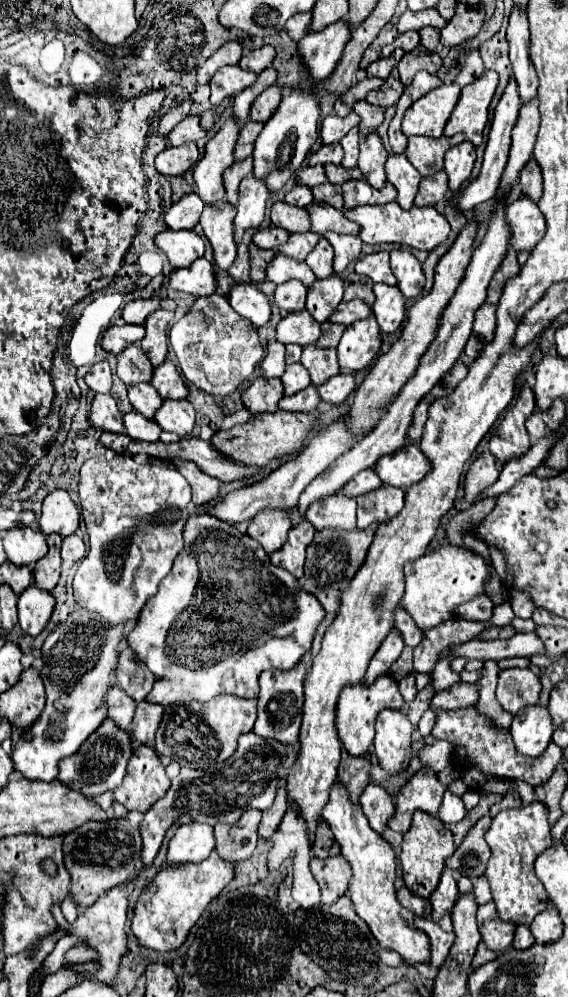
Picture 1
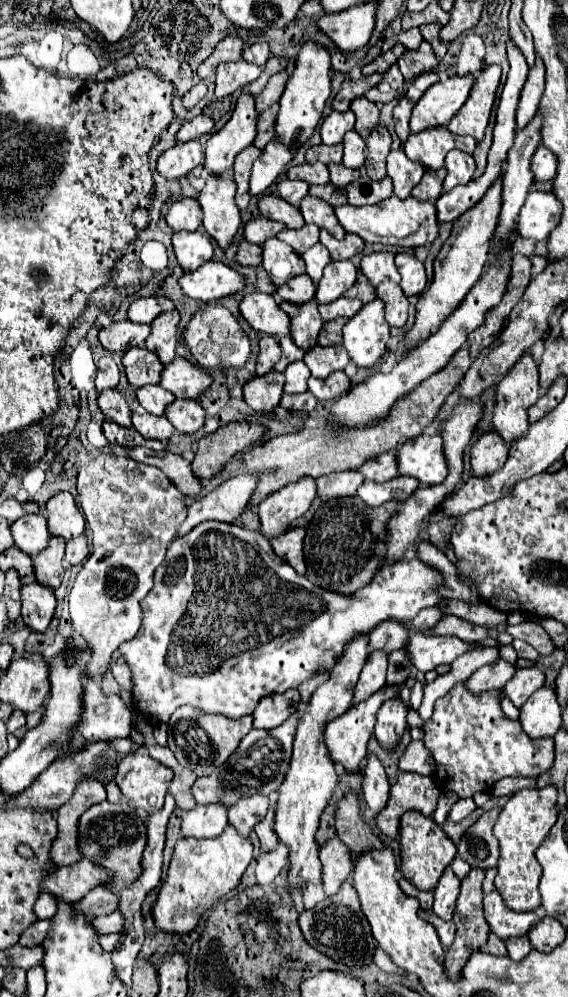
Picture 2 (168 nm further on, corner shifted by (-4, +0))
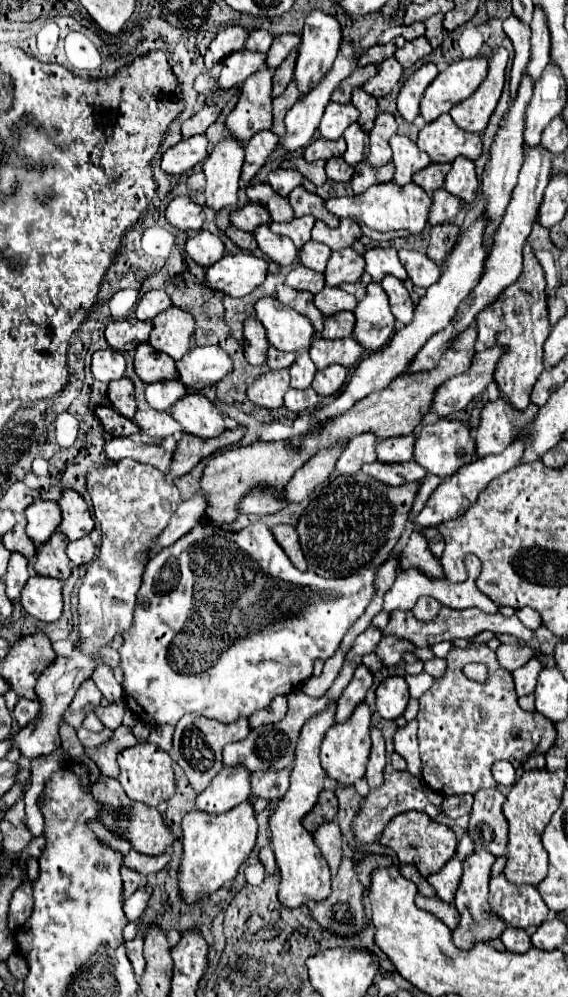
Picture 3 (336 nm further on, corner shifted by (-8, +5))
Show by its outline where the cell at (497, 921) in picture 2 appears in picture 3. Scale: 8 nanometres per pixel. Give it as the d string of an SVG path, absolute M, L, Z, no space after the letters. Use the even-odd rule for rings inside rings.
M498 875L490 881L488 903L508 927L536 929L548 917L548 907L544 907L536 887L512 885L504 875Z

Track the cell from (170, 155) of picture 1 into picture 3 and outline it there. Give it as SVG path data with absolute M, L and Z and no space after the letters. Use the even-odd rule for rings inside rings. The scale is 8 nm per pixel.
M204 135L182 139L180 143L170 147L162 155L162 163L160 163L162 171L166 171L170 175L180 175L180 173L192 169L196 163L200 163L200 161L204 161L208 157L206 143L208 141L206 141Z

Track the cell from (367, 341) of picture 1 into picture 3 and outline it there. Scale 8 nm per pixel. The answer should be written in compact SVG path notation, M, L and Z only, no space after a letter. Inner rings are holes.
M378 283L368 285L368 295L354 309L354 339L364 351L382 349L394 333L394 315L388 307L388 295Z

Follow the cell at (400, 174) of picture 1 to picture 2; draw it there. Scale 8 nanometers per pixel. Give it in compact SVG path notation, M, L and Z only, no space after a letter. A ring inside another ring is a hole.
M392 150L388 154L388 176L394 182L394 194L398 198L408 198L410 190L420 182L426 168L420 162L408 160L404 150Z

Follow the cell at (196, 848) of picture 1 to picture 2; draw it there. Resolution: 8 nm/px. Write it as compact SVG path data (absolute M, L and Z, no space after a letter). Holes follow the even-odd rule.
M198 804L182 816L182 836L216 838L228 824L228 806L224 804Z

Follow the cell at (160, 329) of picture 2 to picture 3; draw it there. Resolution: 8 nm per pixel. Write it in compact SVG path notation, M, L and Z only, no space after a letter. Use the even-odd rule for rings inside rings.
M168 307L152 319L154 327L150 331L150 345L156 351L170 355L174 361L182 359L190 349L190 335L194 331L192 315L180 311L178 307Z

